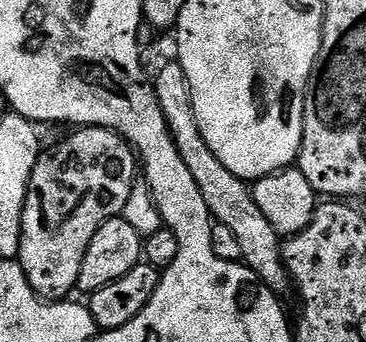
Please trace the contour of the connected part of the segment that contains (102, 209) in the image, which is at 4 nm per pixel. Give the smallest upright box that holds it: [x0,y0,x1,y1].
[16,125,136,301]

